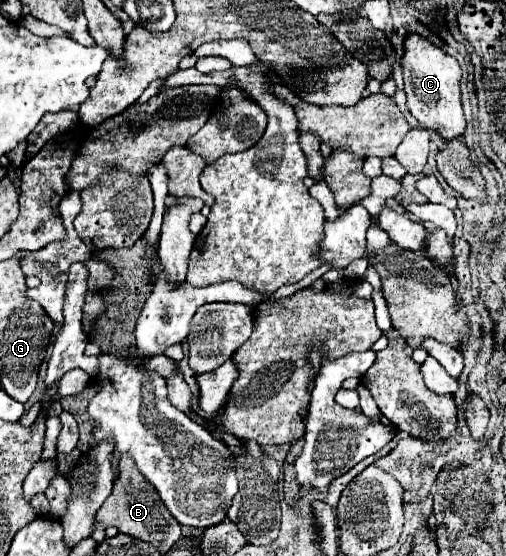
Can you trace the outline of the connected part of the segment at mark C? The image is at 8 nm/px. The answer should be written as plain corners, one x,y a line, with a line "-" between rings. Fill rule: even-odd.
409,34
403,42
403,48
405,54
401,58
401,66
403,66
405,94
407,94
407,110
423,128
439,132
441,138
445,140
459,138
467,126
459,92
459,80
461,80
459,62
419,34

